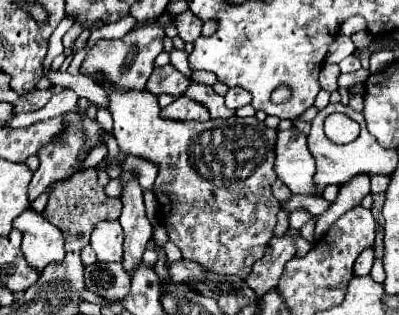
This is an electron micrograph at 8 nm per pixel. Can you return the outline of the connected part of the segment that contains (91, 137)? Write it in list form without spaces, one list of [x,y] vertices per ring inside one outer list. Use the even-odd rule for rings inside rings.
[[[67,112],[67,114],[65,114],[65,132],[61,134],[61,138],[59,138],[57,142],[53,142],[53,144],[47,144],[47,146],[41,148],[39,154],[37,154],[39,160],[41,160],[41,166],[39,166],[39,170],[33,174],[31,184],[29,184],[29,188],[27,188],[27,190],[29,190],[29,204],[33,204],[35,198],[51,186],[51,182],[61,180],[63,176],[67,176],[67,174],[73,170],[73,164],[77,162],[77,156],[79,156],[79,150],[81,150],[83,144],[91,144],[91,148],[103,144],[103,142],[99,140],[99,132],[103,132],[103,130],[101,130],[99,124],[97,124],[95,120],[91,120],[89,116],[83,116],[83,120],[81,120],[75,112]]]

